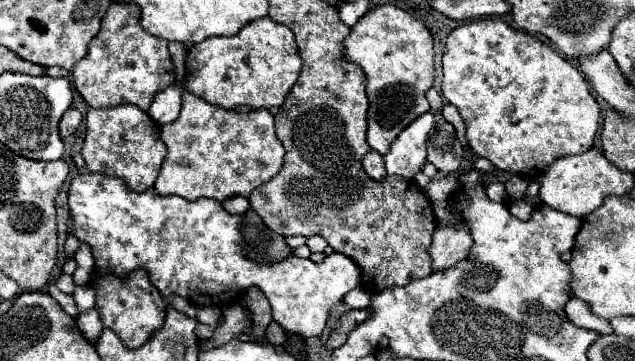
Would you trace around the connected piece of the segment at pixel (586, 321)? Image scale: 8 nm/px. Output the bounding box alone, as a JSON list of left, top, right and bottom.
[565,297,613,333]

